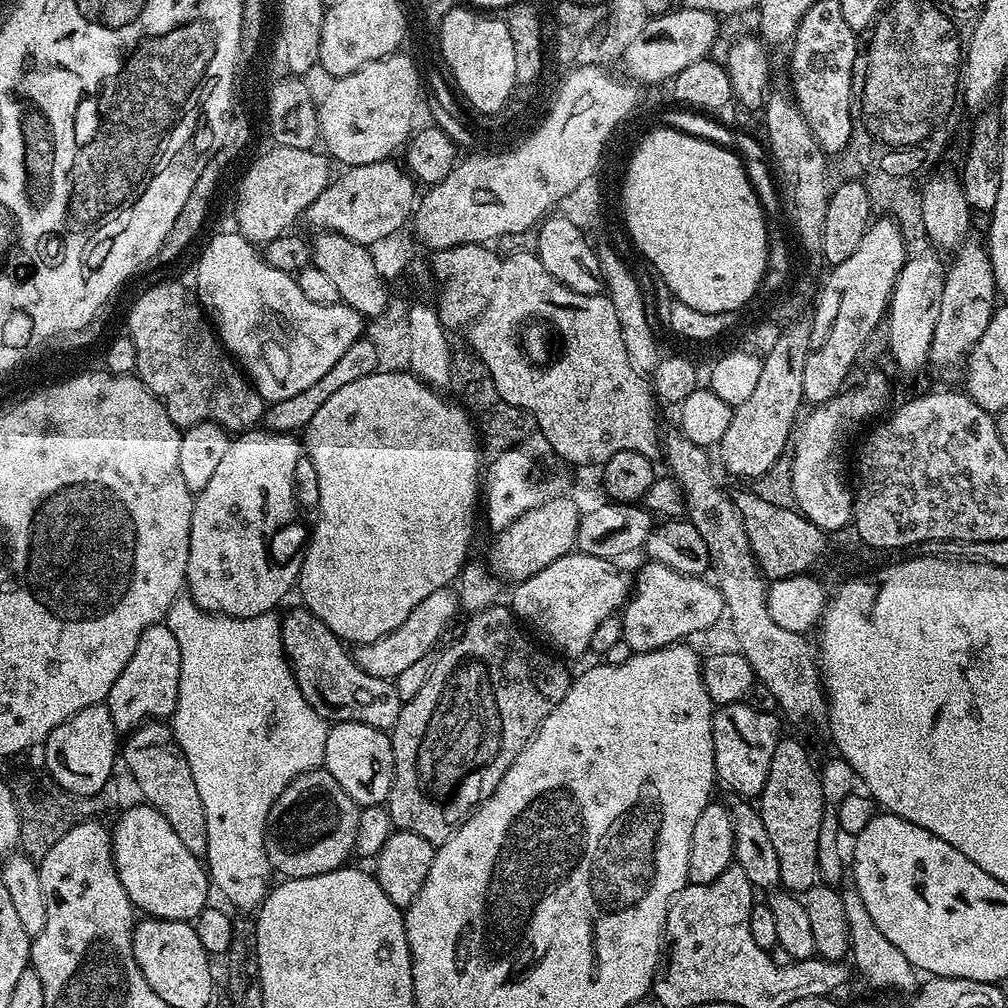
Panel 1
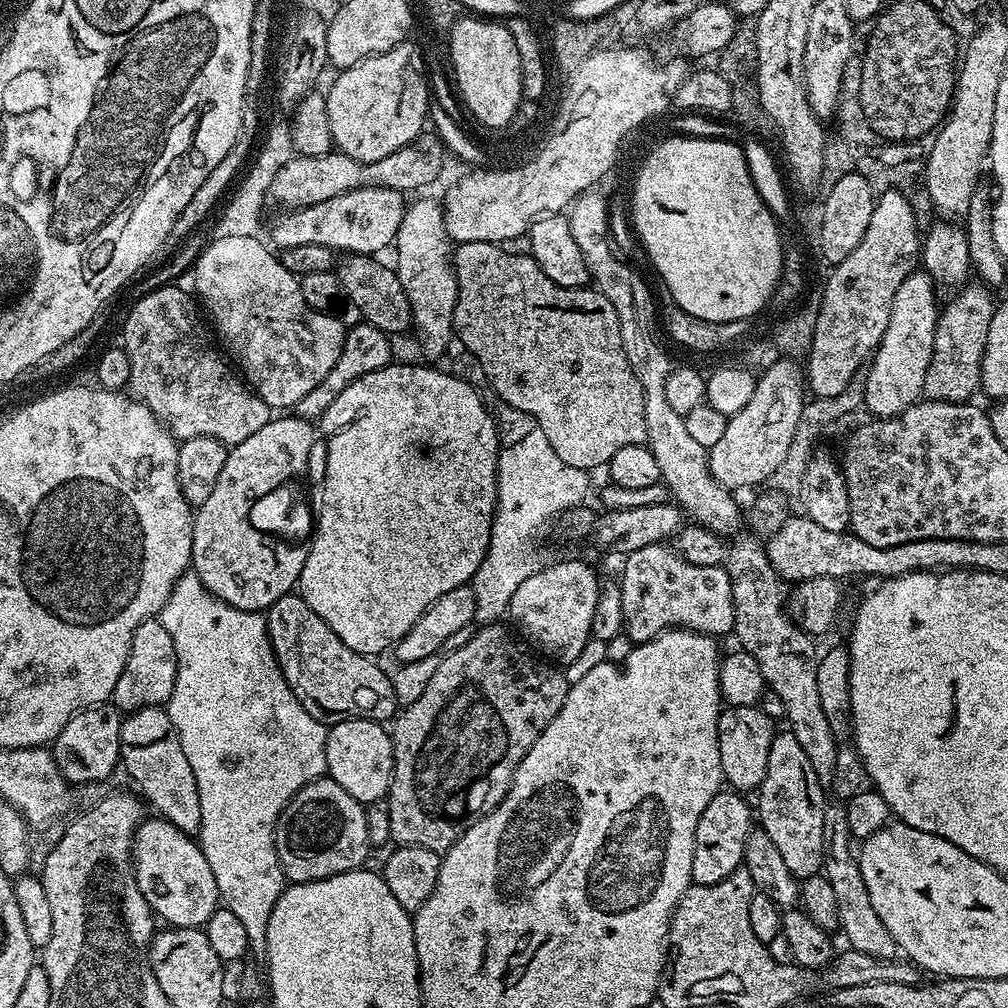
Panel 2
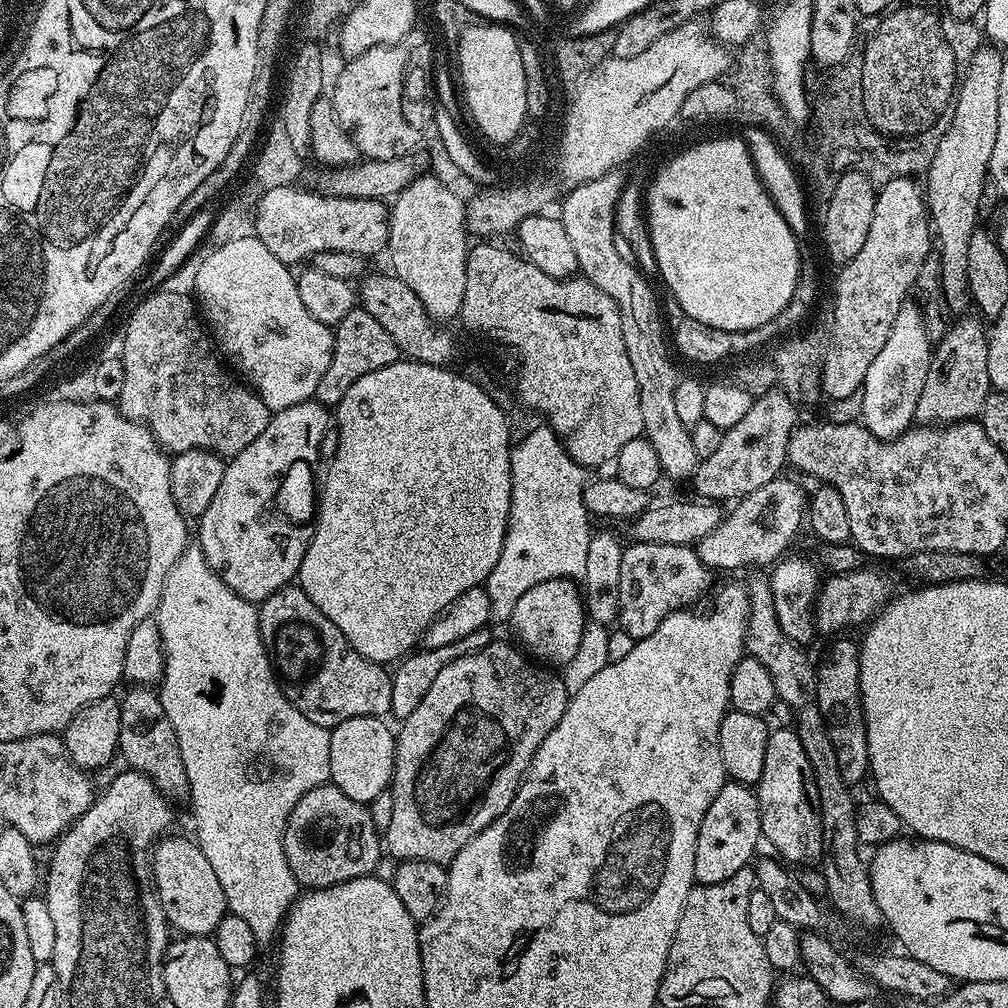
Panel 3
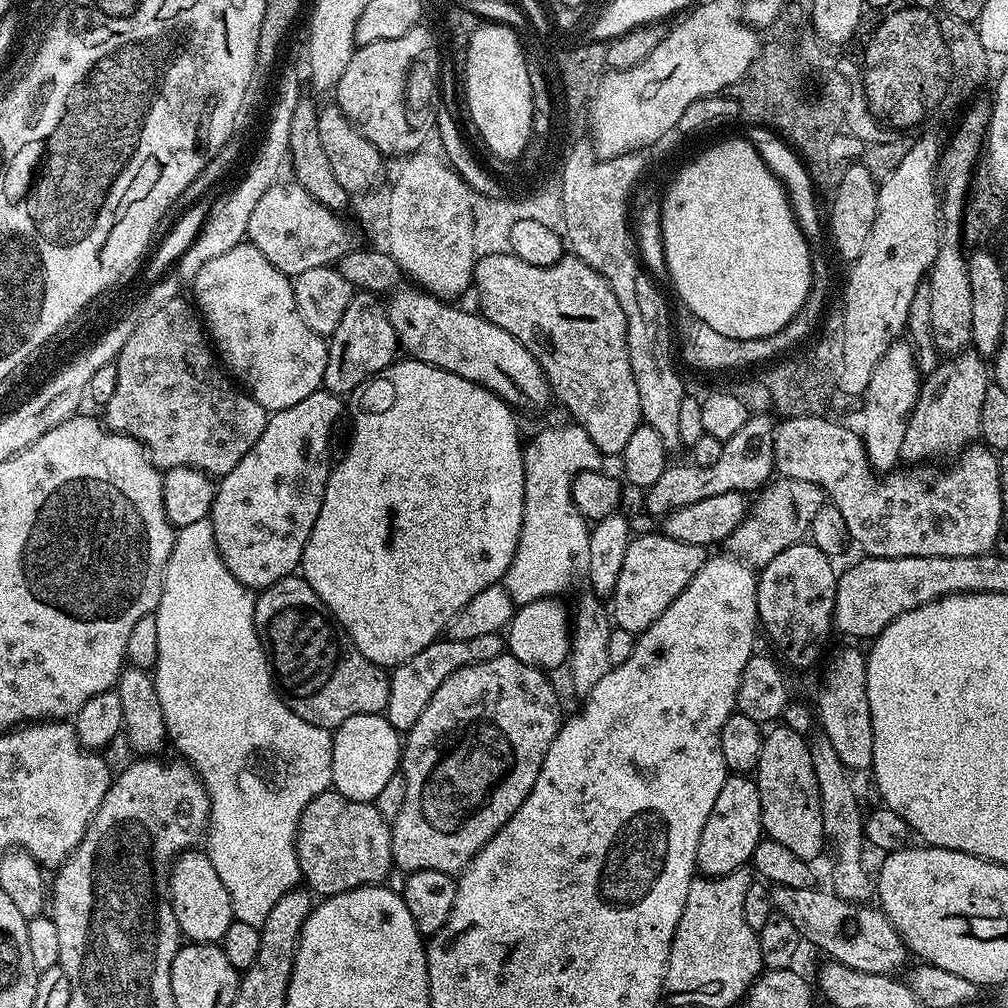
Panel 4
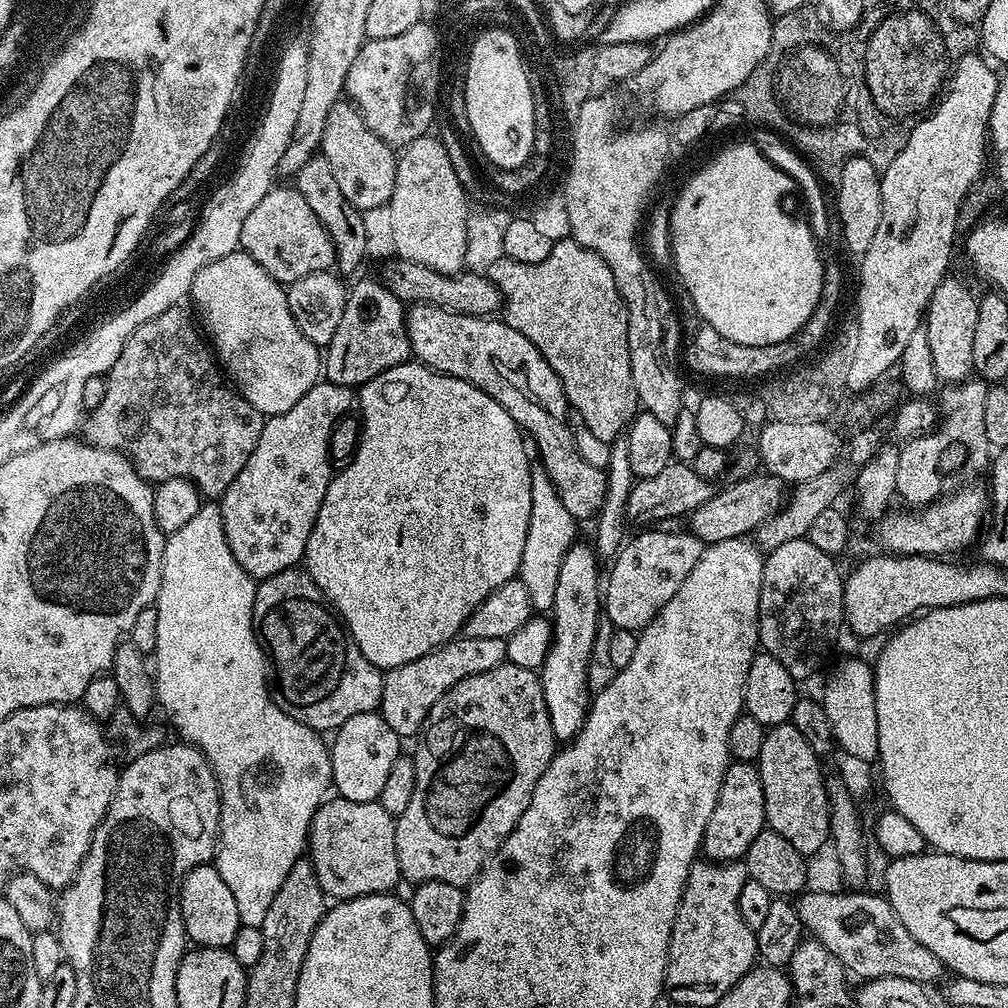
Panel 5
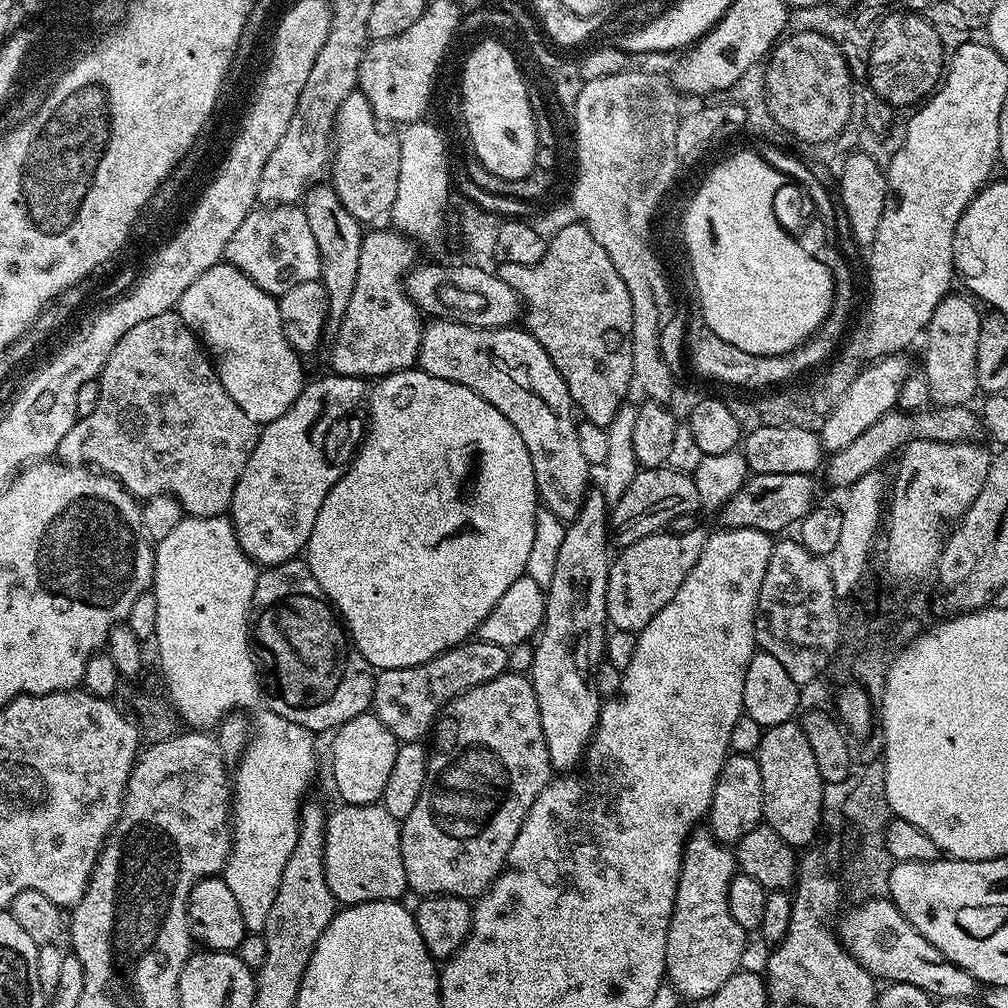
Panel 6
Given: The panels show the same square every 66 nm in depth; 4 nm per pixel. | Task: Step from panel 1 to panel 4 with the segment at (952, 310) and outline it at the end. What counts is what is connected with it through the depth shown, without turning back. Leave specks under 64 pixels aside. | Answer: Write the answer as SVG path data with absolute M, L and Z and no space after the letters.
M965 350L941 359L936 369L923 377L916 405L908 417L900 457L906 462L924 462L938 454L953 454L969 447L980 434L982 402L990 383L985 357Z

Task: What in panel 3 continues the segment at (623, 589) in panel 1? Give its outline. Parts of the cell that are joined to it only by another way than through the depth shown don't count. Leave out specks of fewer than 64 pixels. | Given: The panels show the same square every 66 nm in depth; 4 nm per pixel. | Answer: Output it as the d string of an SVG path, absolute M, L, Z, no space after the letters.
M571 579L546 581L531 587L519 598L510 619L512 632L517 636L515 639L522 645L523 651L548 666L563 666L570 662L570 658L574 658L585 623L584 597Z

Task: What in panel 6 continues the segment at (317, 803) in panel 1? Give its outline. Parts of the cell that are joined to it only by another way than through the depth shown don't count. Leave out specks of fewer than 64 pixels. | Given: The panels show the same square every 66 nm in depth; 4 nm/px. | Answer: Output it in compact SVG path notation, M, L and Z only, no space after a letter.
M379 802L375 804L341 803L339 807L333 812L331 809L324 821L326 886L330 886L330 894L336 899L337 905L365 904L379 900L399 901L400 895L409 891L406 882L406 866L402 866L401 821L395 820Z

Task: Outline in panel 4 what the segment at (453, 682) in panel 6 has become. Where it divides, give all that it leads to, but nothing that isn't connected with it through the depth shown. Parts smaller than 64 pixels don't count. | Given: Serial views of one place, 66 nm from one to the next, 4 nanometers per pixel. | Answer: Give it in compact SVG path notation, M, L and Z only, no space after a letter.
M499 632L494 634L481 634L479 638L469 640L449 640L441 638L430 642L426 650L418 650L414 658L406 658L406 662L397 664L391 669L388 681L390 682L390 698L386 702L383 715L388 717L390 726L394 726L397 732L406 734L418 722L422 710L434 698L434 690L454 674L462 666L470 666L478 662L486 662L490 658L498 658L505 655L506 640Z

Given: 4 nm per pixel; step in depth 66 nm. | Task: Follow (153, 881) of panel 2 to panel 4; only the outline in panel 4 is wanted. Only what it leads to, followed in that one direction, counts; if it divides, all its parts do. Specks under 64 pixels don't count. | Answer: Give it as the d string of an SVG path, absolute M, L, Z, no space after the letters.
M207 851L181 852L172 861L172 871L168 873L168 901L185 941L193 944L220 944L226 930L230 930L234 919L230 894L226 886L222 886L222 878L218 878Z

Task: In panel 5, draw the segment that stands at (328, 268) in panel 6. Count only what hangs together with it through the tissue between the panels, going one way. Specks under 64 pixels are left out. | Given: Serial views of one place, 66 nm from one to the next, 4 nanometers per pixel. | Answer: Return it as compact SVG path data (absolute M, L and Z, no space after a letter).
M322 154L313 156L310 162L306 162L302 169L296 172L294 186L306 198L310 210L314 211L323 228L330 234L332 244L335 246L337 269L343 275L354 273L368 250L368 228L365 222L367 219L343 197L342 190L331 173L330 164Z

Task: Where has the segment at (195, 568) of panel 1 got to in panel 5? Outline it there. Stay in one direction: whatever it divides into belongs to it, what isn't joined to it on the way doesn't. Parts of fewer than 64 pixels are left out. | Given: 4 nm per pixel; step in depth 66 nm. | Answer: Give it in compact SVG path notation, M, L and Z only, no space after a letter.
M317 382L288 412L269 416L258 434L254 454L238 470L238 478L219 497L222 526L230 554L259 582L303 561L306 542L314 530L322 498L326 498L334 467L328 461L332 427L354 408L353 389Z

